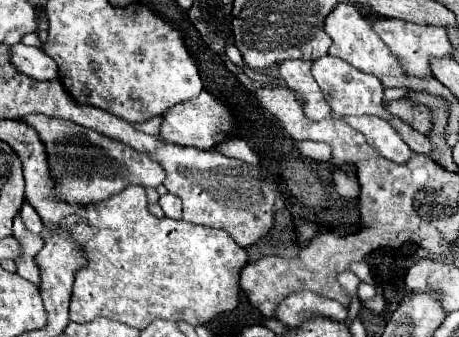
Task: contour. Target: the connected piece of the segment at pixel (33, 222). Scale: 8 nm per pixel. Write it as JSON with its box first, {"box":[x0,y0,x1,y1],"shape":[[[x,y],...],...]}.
{"box":[21,202,43,234],"shape":[[[27,202],[23,204],[21,218],[23,218],[23,222],[25,222],[25,226],[27,226],[29,232],[33,232],[33,234],[41,234],[43,232],[43,222],[41,222],[39,214],[33,210],[31,204],[27,204]]]}

